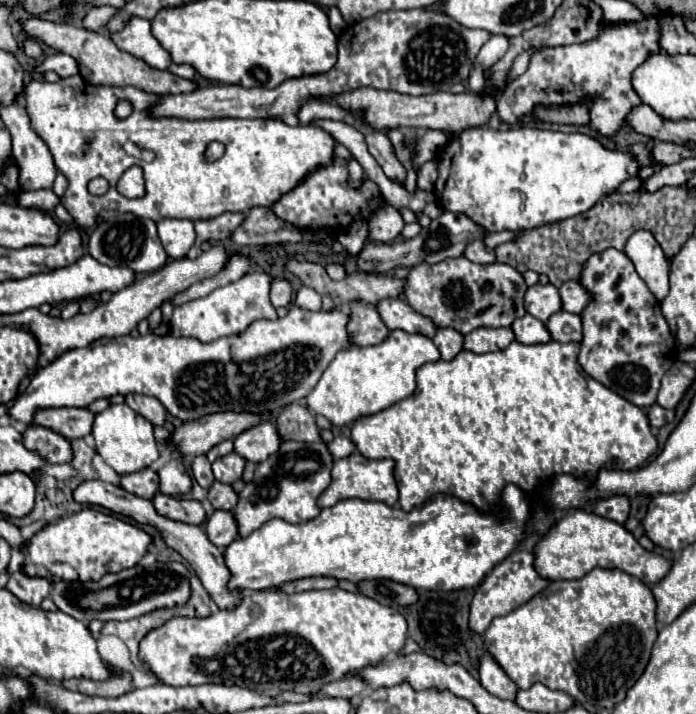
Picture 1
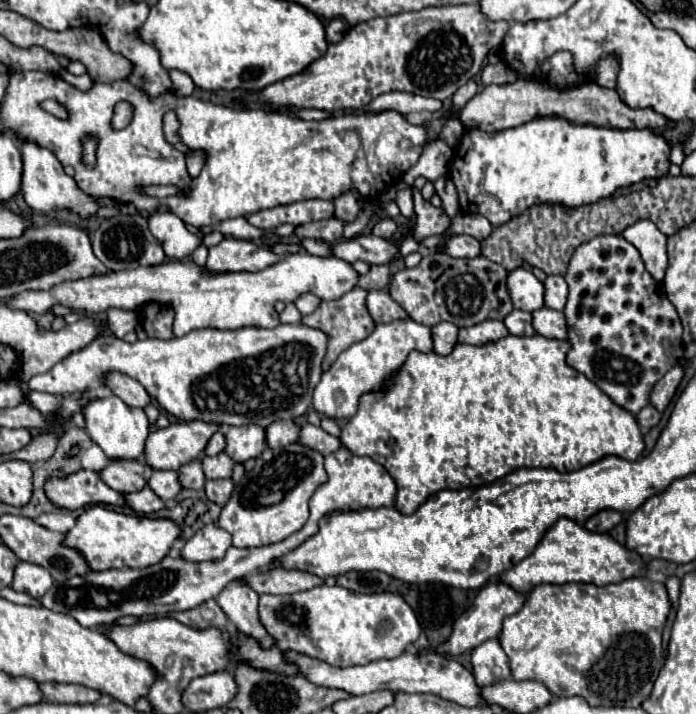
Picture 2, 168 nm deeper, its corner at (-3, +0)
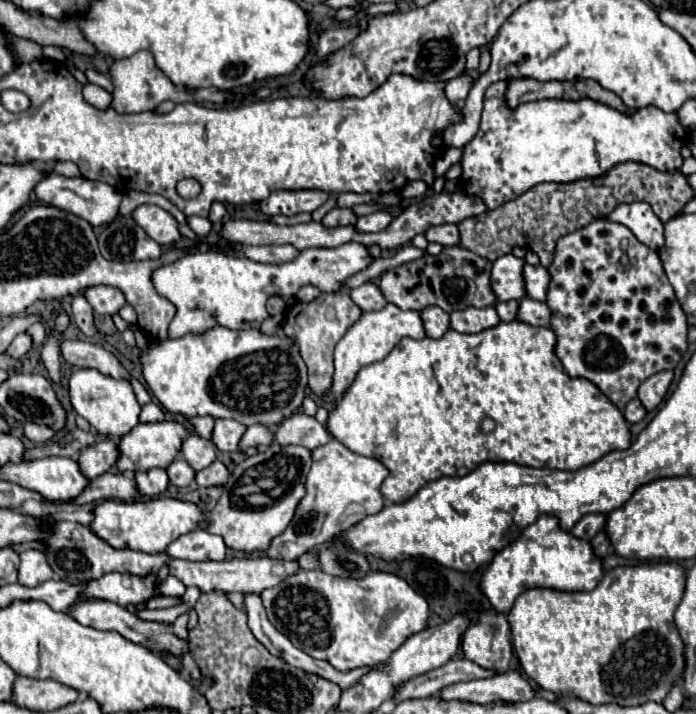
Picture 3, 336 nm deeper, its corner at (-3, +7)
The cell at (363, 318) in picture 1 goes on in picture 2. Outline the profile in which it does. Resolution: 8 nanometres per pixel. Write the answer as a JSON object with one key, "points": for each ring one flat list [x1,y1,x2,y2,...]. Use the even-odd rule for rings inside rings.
{"points":[[355,286,355,288,353,288,351,292,347,292,343,298,339,298,339,300,331,300,331,302,323,300,323,302,319,304,319,308,317,308,313,314,303,316,301,324,309,326,309,328,323,330,323,332,329,336,329,340,327,340,327,354,325,354,325,358,323,358,323,366,321,366,323,372,335,362,335,358,337,358,343,350,347,350,347,346,359,342,359,338,367,338,367,334,371,334,371,330,375,328,373,318,367,314,365,296,367,296,367,290]]}

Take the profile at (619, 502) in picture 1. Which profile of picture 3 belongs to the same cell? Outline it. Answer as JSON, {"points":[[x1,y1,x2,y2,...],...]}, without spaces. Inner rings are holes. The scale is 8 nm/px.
{"points":[[589,513,581,521,577,521,577,525,571,529,571,533,579,539,593,539,605,527,605,523,607,523,607,515]]}

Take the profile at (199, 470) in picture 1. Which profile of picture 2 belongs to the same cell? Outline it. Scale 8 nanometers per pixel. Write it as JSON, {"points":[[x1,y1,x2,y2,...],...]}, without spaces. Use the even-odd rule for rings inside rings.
{"points":[[191,460,189,464,183,464,179,468,179,482,183,488,191,488,191,490,203,490,205,484,205,476,203,470,199,466,199,460]]}

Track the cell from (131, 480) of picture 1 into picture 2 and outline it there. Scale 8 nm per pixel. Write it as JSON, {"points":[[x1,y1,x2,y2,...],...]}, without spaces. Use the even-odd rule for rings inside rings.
{"points":[[109,460,109,464,99,472,99,478,113,490,125,494,131,490,141,490,143,480,143,462,141,460]]}

